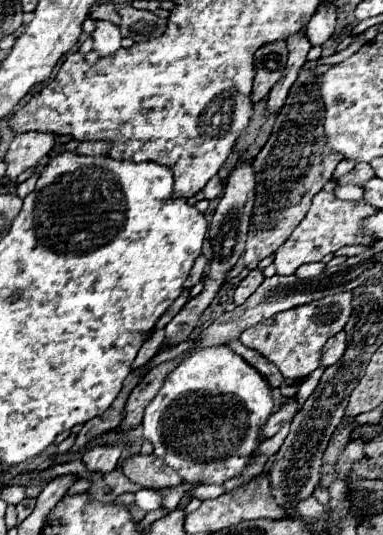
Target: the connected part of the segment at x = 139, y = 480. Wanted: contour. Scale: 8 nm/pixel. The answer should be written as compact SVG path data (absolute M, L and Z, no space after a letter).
M137 454L129 460L125 460L123 474L133 484L139 484L143 488L155 488L155 490L177 486L181 482L177 472L173 468L167 468L167 464L163 464L163 460L155 458L153 454L149 454L149 456Z

